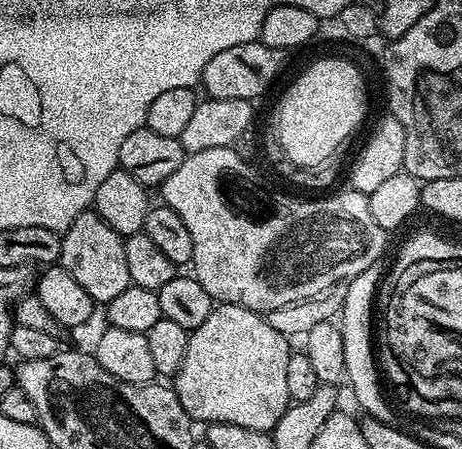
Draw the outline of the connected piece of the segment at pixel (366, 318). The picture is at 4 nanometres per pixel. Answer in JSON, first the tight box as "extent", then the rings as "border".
{"extent":[338,259,396,425],"border":[[[378,259],[369,265],[364,272],[360,273],[359,276],[356,276],[354,280],[349,282],[345,295],[342,297],[342,309],[338,314],[338,323],[343,337],[345,379],[352,386],[352,392],[357,404],[364,410],[362,412],[367,417],[380,420],[381,423],[393,425],[396,419],[394,419],[394,414],[382,392],[380,384],[382,376],[374,343],[376,299],[381,282],[389,266],[390,264],[387,259]]]}

